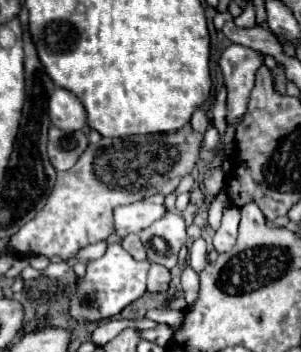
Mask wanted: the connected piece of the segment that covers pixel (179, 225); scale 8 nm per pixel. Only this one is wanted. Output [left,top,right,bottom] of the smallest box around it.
[139,212,187,270]

